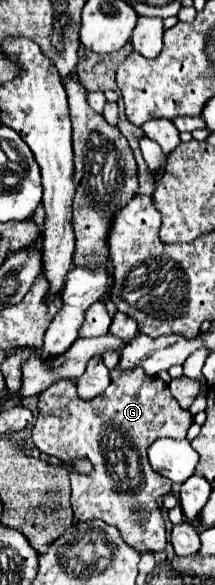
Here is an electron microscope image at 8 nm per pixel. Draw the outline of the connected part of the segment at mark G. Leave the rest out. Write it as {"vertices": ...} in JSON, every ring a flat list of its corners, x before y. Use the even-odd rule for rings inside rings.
{"vertices":[[142,369,134,371,110,371,112,383,94,401,80,401,74,381,62,379,50,385,38,399,38,419,32,429,34,445,60,461,74,457,88,457,94,465,90,475,72,473,72,509,78,521,104,519,108,525,116,525,122,539,144,551,162,551,166,545,166,527,158,509,158,499,168,495,172,481,156,473,148,463,148,447,160,437,184,439,192,425,190,411,182,409,172,397,168,385,160,377,148,377],[130,443,140,455,140,487,134,489,134,481,120,453,120,445]]}

